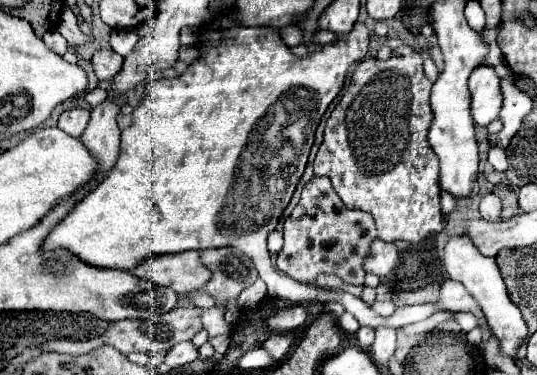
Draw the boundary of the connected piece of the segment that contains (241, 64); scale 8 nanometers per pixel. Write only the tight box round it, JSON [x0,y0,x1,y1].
[44,18,388,326]

